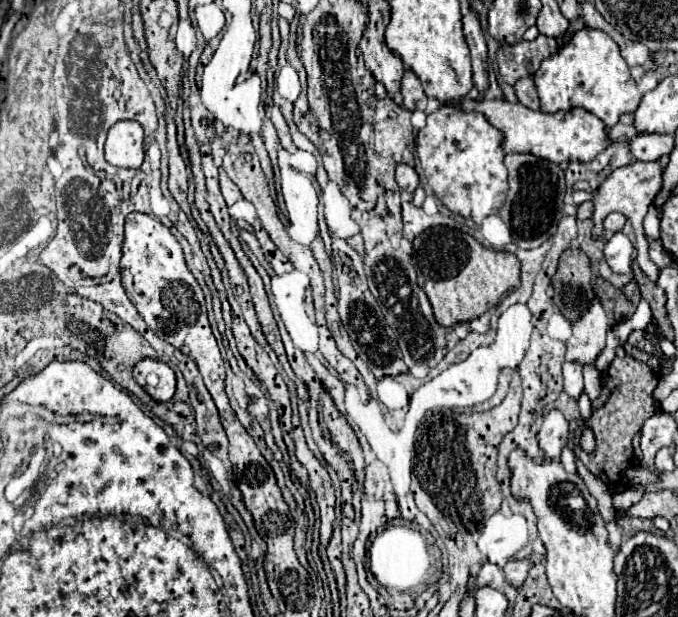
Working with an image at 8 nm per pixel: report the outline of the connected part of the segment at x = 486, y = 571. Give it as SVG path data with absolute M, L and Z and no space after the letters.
M484 563L478 577L476 577L476 585L478 587L494 587L498 591L504 589L504 571L502 567L494 565L494 563Z

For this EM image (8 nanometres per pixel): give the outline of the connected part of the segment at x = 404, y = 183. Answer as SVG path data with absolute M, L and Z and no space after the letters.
M398 165L398 169L396 169L396 183L400 185L402 191L414 193L414 189L416 189L418 183L420 183L416 169L410 167L410 165Z

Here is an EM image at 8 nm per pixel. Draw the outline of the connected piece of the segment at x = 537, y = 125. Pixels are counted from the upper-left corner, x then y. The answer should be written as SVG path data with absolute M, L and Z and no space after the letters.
M460 99L458 101L466 111L482 111L486 119L504 133L504 151L506 153L532 153L536 157L548 159L552 163L564 163L564 161L592 161L600 151L604 151L612 139L608 133L608 127L588 113L584 107L572 107L570 111L556 111L556 113L544 113L544 111L532 111L524 107L522 103L508 103L506 99L498 101L472 101L472 99Z

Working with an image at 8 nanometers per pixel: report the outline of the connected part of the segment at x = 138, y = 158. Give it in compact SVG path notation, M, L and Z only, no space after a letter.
M118 121L106 139L106 159L116 167L138 169L144 159L144 129L138 121Z

